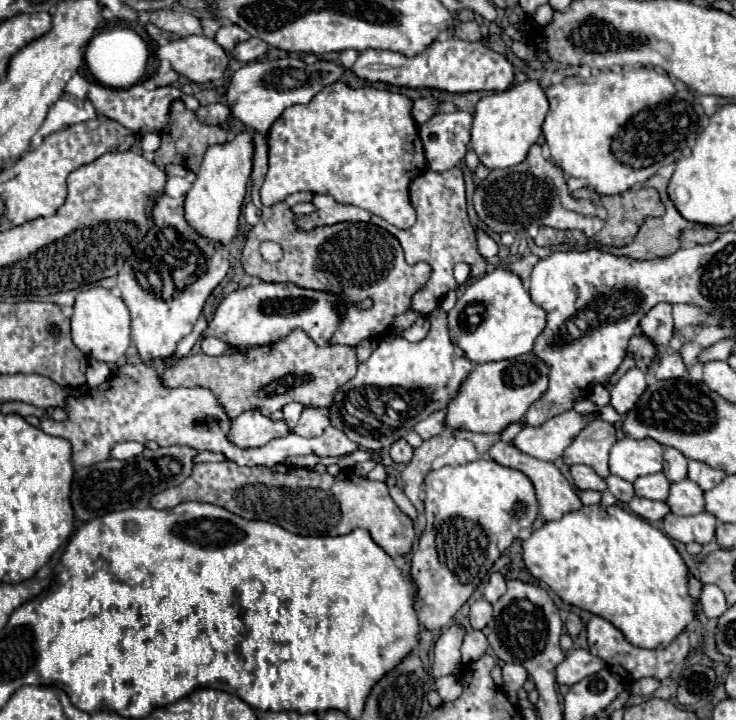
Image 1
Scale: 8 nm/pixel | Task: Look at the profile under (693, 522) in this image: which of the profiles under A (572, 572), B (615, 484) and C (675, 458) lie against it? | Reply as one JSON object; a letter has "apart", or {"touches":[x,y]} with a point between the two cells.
{"A":{"touches":[665,533]},"B":"apart","C":"apart"}

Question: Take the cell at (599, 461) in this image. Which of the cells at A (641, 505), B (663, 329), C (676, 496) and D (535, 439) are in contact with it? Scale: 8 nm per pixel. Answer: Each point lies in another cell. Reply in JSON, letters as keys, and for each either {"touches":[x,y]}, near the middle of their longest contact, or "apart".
{"A":"apart","B":"apart","C":"apart","D":{"touches":[577,435]}}

